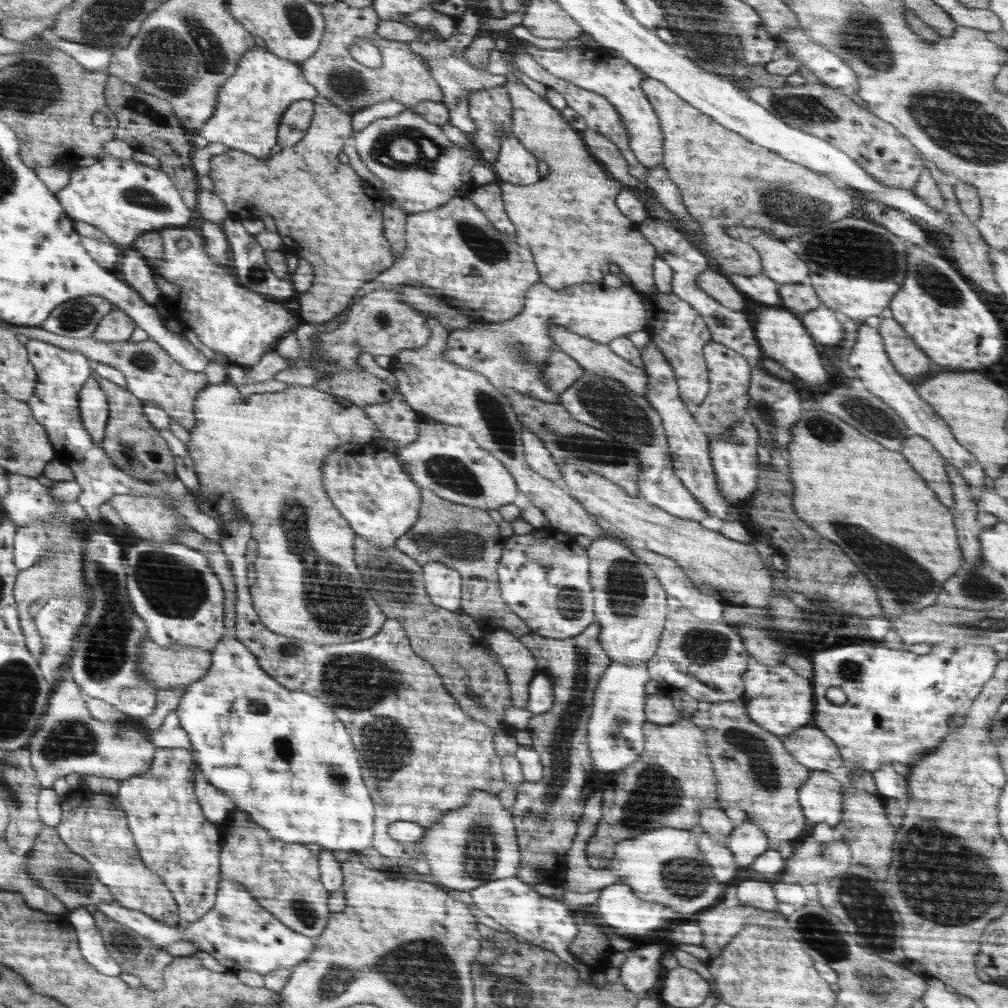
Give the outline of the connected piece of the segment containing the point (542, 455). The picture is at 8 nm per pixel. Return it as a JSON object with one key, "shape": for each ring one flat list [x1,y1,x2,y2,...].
{"shape":[[522,428,522,433,525,459,528,461,530,468,533,468,534,472,545,476,548,480,559,482,561,478,560,471,557,469,557,464,550,452,544,448,542,440,532,434,529,428]]}

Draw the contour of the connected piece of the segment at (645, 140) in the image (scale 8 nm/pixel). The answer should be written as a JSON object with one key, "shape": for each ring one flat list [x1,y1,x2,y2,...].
{"shape":[[520,42,520,44,550,74,580,88,597,92,608,99,621,114,622,122,629,136,630,150,639,159,642,166,648,169,657,164,663,164,665,135,661,129,660,118,644,91,644,80,648,77,645,72,630,64,630,61,620,54,614,55,613,51,605,48,593,49,586,46,574,46,546,50,528,42]]}

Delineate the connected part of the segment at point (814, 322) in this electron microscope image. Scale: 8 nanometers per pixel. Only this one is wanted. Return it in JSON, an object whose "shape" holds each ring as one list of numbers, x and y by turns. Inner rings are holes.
{"shape":[[826,305,808,311,801,318,809,335,821,348,825,345,840,345,845,331,837,319,836,312]]}

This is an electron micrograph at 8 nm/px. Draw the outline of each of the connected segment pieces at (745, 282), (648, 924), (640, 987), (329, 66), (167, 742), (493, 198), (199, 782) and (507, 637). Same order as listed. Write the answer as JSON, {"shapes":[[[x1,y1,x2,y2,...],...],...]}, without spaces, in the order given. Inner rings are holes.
{"shapes":[[[763,273,756,275,726,275,728,280,746,297,752,298,764,305,779,306,781,298,779,295,780,283,768,278]],[[622,882,600,892,596,901,600,917,606,924,620,928,622,934,646,934,648,930,668,924,668,920,680,918,676,910,664,904,640,900,632,888]],[[648,944,644,948,629,951,620,968,620,983,634,996,640,997,656,986,656,980,660,976,660,960,658,944]],[[337,1,334,4,322,4,321,13,326,24,324,38,316,54,300,64,306,79,317,89,318,95,328,97,333,104,352,114,388,100,397,100,404,104,405,110,413,111,424,100,441,102,444,98,444,91,419,54,404,42,378,37,380,19,374,7,354,8],[358,41,371,41,380,49,382,64,378,68,370,68,354,60,349,48]],[[176,710,169,712,169,715,165,716,160,728,155,730,144,728,143,732,157,748,178,747,185,748,193,752,190,739,187,737,185,730,180,728]],[[498,184,476,186,468,197,485,213,488,222,494,228,505,233,507,237,516,237,514,223,505,211,501,188]],[[196,766,194,788,198,804,201,806,206,820,215,824,220,824,230,813,230,810,235,809,234,802,232,802,232,798,230,798,228,794,224,794,224,792,218,790,218,788,214,788,214,786,208,784,206,780,199,766]],[[504,629,487,632,485,639,506,671,513,705,525,709,530,681,538,673,532,653,519,641,519,637]]]}

